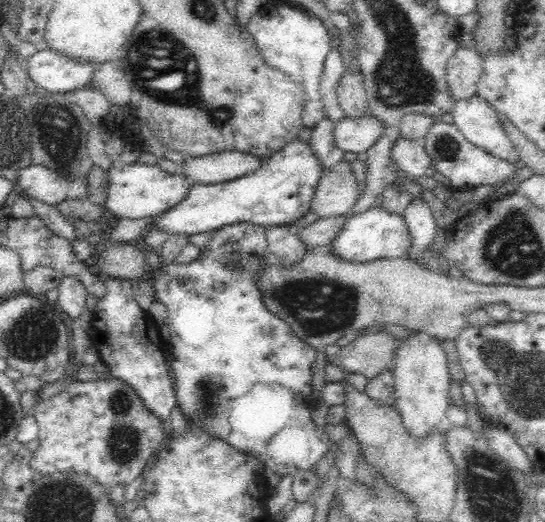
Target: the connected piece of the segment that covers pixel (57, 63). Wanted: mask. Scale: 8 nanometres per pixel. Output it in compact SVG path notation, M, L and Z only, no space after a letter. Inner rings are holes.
M40 48L25 63L27 77L39 91L68 93L82 89L91 82L97 66L90 62L76 62L48 48Z

